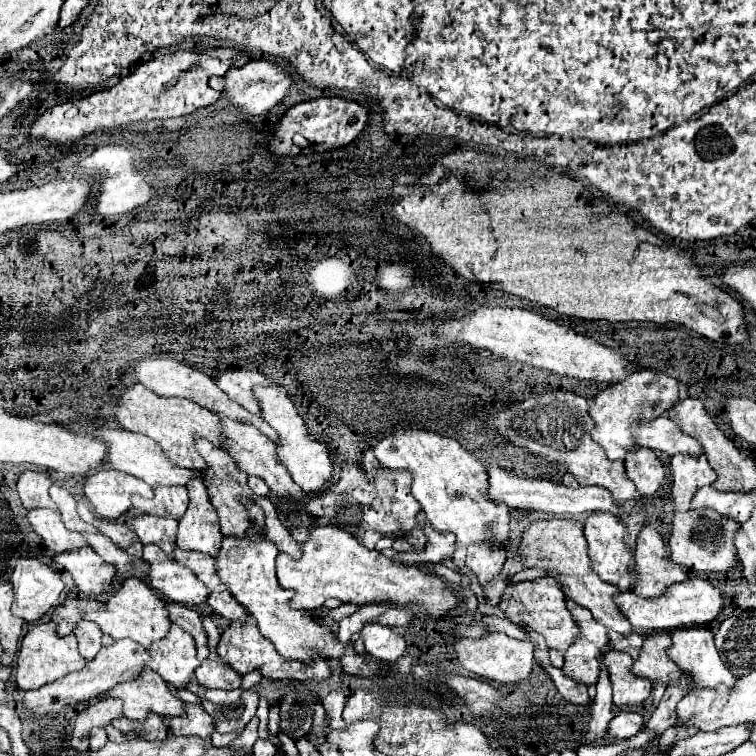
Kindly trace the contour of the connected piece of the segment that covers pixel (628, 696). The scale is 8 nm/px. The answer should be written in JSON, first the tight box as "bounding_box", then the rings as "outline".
{"bounding_box":[603,652,651,706],"outline":[[[605,652],[603,662],[609,672],[613,686],[613,704],[615,706],[637,706],[651,696],[651,682],[639,678],[631,672],[633,660],[623,652]]]}

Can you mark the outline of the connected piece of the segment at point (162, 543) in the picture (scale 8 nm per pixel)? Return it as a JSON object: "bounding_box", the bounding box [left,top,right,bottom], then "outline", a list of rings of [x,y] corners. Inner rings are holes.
{"bounding_box":[133,516,177,554],"outline":[[[135,516],[133,530],[139,536],[141,544],[155,544],[167,554],[175,550],[175,536],[177,536],[177,522],[171,518],[161,516]]]}

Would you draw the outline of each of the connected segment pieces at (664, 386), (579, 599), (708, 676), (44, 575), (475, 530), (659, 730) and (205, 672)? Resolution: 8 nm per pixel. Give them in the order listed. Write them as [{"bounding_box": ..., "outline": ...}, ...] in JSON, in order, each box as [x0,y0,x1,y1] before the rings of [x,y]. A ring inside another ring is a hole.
[{"bounding_box":[589,370,679,460],"outline":[[[637,370],[631,376],[627,376],[623,382],[615,386],[607,386],[593,398],[589,406],[589,416],[595,422],[591,438],[597,444],[601,444],[609,460],[625,460],[629,452],[635,452],[639,448],[637,440],[631,434],[631,426],[639,424],[641,420],[651,422],[659,418],[677,400],[679,400],[679,382],[675,378],[659,370]]]},{"bounding_box":[501,520,633,636],"outline":[[[535,520],[535,522],[531,522],[527,526],[527,530],[523,532],[523,544],[521,544],[519,552],[511,552],[507,556],[501,576],[511,578],[513,574],[517,574],[525,568],[543,568],[551,576],[555,576],[561,584],[563,584],[563,578],[567,578],[567,592],[565,592],[567,598],[571,598],[579,606],[591,610],[595,620],[601,622],[603,626],[607,626],[623,636],[629,636],[633,632],[631,624],[625,620],[623,612],[613,602],[613,596],[619,594],[621,590],[613,584],[605,584],[597,576],[597,572],[593,572],[593,568],[591,568],[581,522],[577,522],[577,520]]]},{"bounding_box":[667,628,737,688],"outline":[[[683,628],[671,634],[673,646],[667,650],[667,656],[683,670],[693,674],[697,684],[701,688],[717,688],[717,684],[723,684],[727,688],[733,688],[737,684],[737,678],[725,668],[725,664],[719,658],[719,652],[713,644],[713,634],[709,628]]]},{"bounding_box":[11,558,63,624],"outline":[[[19,558],[11,574],[13,586],[13,614],[29,624],[39,622],[63,592],[63,582],[57,572],[37,558]]]},{"bounding_box":[375,430,513,550],"outline":[[[397,430],[395,436],[387,436],[377,444],[375,456],[389,470],[407,470],[413,474],[411,492],[425,510],[429,524],[437,532],[455,534],[459,546],[487,544],[493,550],[513,550],[509,538],[509,522],[511,522],[509,506],[489,500],[489,496],[485,494],[485,488],[489,486],[489,476],[485,476],[485,466],[471,452],[467,452],[457,440],[425,430]]]},{"bounding_box":[645,684,687,738],"outline":[[[669,684],[669,688],[665,690],[665,696],[661,700],[661,704],[655,708],[655,712],[651,714],[651,718],[647,720],[645,728],[651,730],[653,734],[657,734],[657,738],[677,722],[677,716],[675,716],[675,708],[677,708],[677,702],[685,696],[687,692],[677,688],[677,684]]]},{"bounding_box":[195,662,241,690],"outline":[[[203,662],[195,670],[195,678],[205,688],[219,688],[219,690],[241,688],[241,674],[219,662]]]}]

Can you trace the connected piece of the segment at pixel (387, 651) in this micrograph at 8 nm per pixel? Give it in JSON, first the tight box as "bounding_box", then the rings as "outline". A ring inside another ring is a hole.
{"bounding_box":[361,624,407,662],"outline":[[[365,624],[361,636],[365,638],[365,650],[383,662],[395,662],[407,646],[401,634],[379,624]]]}

